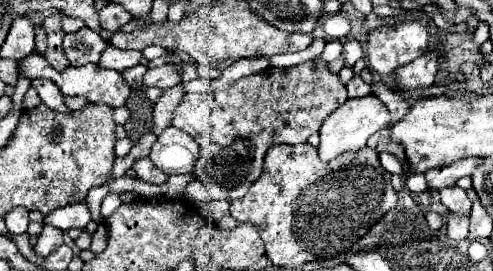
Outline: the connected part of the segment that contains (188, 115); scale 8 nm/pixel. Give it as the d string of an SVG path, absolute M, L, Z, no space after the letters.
M314 59L298 67L266 69L222 91L186 93L174 111L172 125L192 135L200 145L194 175L204 183L210 199L236 201L260 177L264 155L272 145L306 143L346 99L346 87L338 75L328 71L326 61Z

